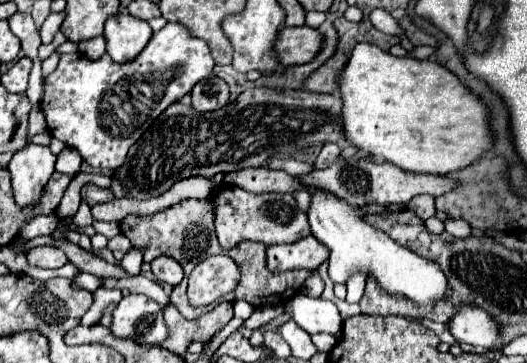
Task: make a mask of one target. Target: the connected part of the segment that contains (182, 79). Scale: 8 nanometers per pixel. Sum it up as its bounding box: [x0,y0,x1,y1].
[41,23,215,169]

